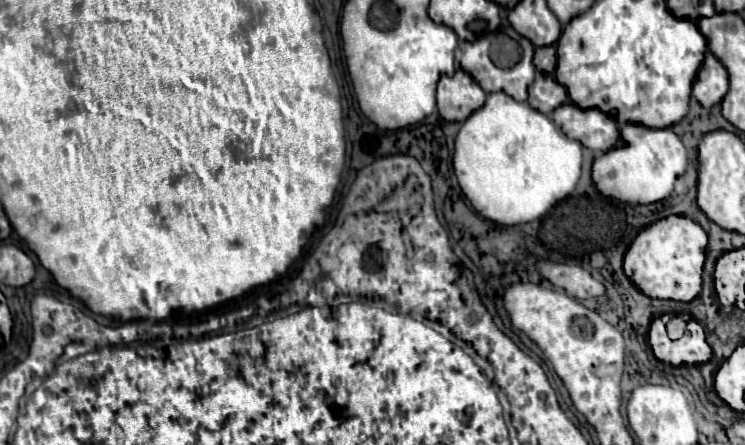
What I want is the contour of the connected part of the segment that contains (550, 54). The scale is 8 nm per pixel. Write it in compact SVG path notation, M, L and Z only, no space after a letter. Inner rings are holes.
M537 47L535 49L535 59L533 59L535 67L547 75L555 73L555 63L557 63L557 55L555 55L555 47Z

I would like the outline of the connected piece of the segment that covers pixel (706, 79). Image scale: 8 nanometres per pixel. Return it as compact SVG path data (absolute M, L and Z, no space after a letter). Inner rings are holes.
M705 57L705 63L701 65L701 71L697 73L697 79L693 83L695 99L709 109L723 101L727 89L729 89L727 69L715 57Z

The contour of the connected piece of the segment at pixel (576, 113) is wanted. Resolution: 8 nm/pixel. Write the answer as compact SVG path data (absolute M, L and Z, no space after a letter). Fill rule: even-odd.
M565 103L553 111L551 119L569 139L579 141L583 147L593 151L605 153L621 141L619 125L599 109L581 109Z

